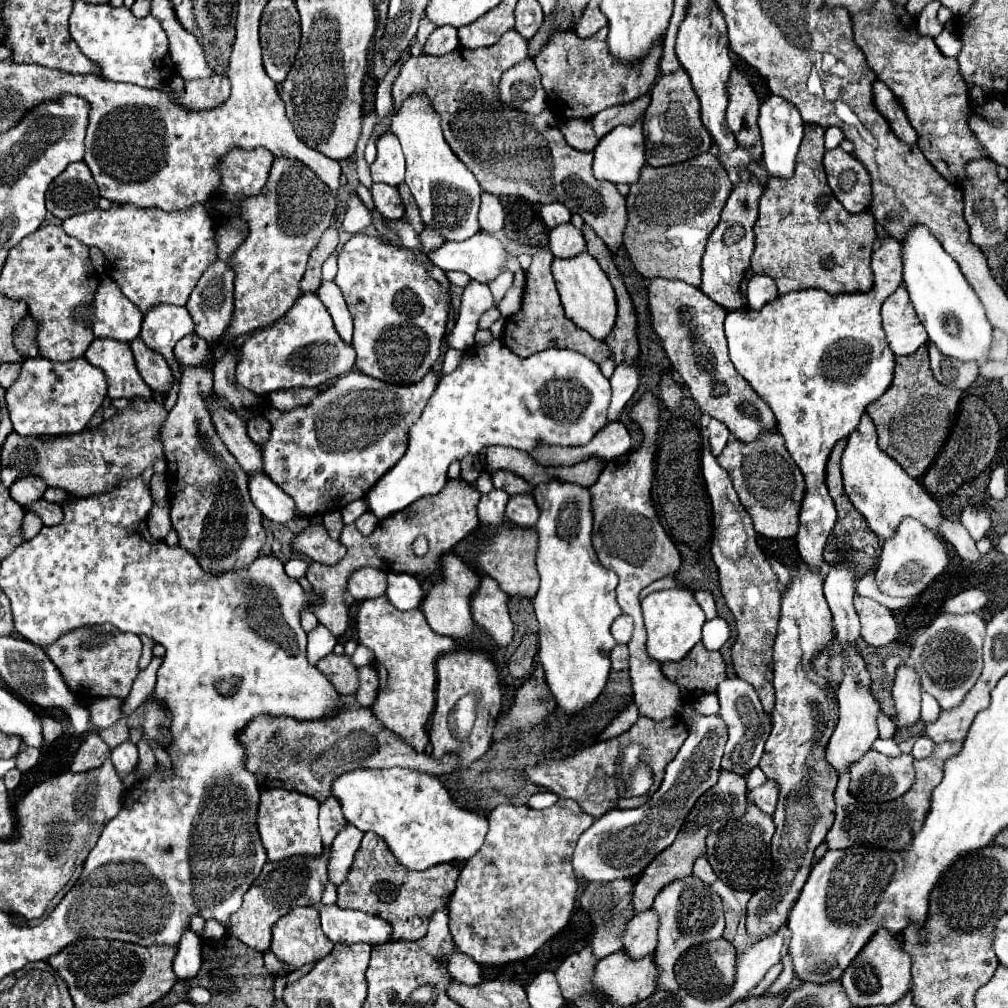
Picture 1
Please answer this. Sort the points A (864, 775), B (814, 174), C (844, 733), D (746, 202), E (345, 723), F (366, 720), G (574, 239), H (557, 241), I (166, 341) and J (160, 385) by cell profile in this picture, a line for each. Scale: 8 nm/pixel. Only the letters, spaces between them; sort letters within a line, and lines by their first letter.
A
B
C
D
E F
G H
I
J

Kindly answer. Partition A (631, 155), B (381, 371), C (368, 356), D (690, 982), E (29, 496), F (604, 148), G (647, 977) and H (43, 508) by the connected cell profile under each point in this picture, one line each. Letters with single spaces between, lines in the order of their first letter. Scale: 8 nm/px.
A F
B C
D
E
G
H

